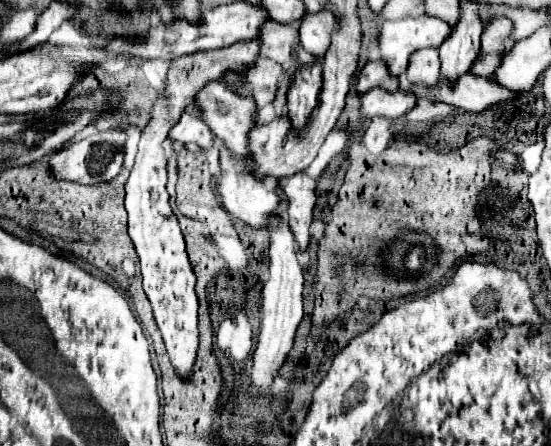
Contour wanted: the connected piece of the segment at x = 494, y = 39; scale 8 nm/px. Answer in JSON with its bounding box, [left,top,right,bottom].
[472,16,514,76]

